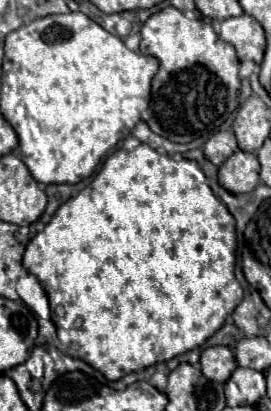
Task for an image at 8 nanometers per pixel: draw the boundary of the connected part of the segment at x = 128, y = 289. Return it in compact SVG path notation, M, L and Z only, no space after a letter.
M139 144L135 150L113 152L105 160L101 170L93 178L93 182L87 188L83 188L77 196L61 204L59 210L53 214L51 222L45 226L45 230L31 238L23 254L23 266L31 274L35 274L41 286L45 288L50 304L51 320L57 326L57 338L63 344L63 350L69 356L81 358L87 364L91 364L107 380L119 380L129 372L135 372L159 362L167 362L183 352L189 352L201 346L209 336L213 336L223 326L227 316L235 310L235 306L243 298L243 288L239 286L233 274L235 270L235 218L225 208L225 204L219 198L215 198L215 194L211 192L207 184L205 174L201 172L195 160L187 160L187 158L175 160L173 156L155 152L147 144Z

